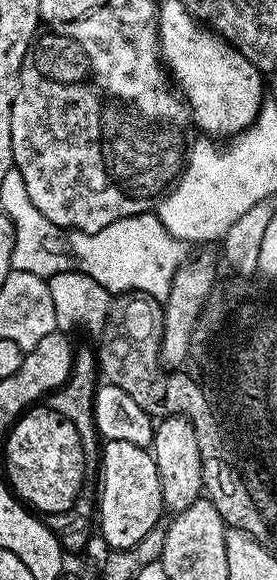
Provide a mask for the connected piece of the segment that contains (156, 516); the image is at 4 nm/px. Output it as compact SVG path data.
M124 440L106 442L102 447L100 459L101 478L102 498L100 494L100 501L96 506L96 518L100 526L102 522L103 540L110 545L109 549L111 551L127 550L136 544L140 544L140 540L144 540L144 536L148 536L148 532L155 530L159 523L161 523L158 521L161 520L162 514L164 515L160 476L156 472L153 453L147 447L128 444Z

